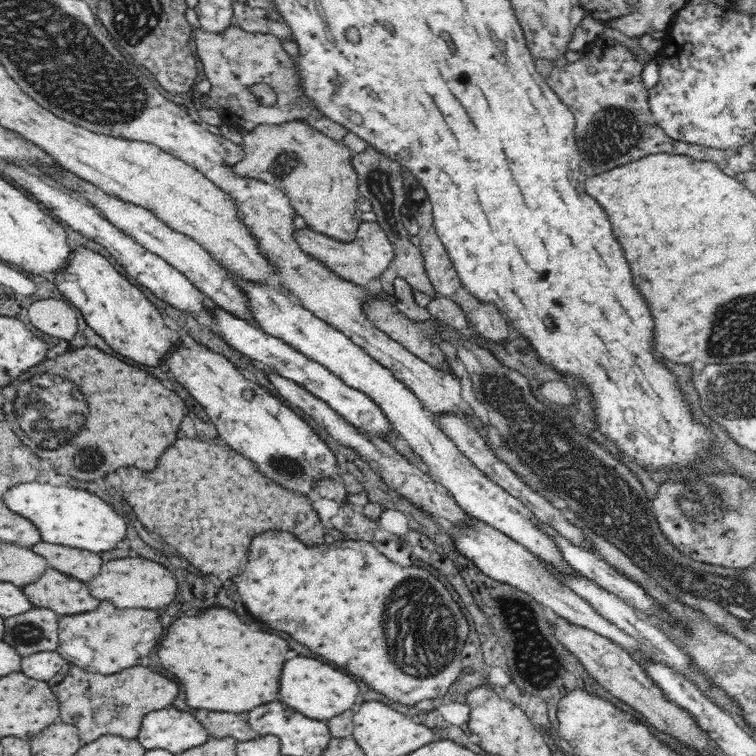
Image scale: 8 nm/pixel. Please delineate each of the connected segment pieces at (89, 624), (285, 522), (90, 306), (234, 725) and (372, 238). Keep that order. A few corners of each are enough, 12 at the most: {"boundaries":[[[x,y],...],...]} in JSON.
{"boundaries":[[[154,610],[60,618],[58,652],[98,674],[136,666],[160,642]],[[178,432],[156,470],[120,468],[138,520],[206,574],[250,540],[326,530],[308,495]],[[79,246],[54,284],[113,350],[164,363],[182,341],[98,252]],[[198,710],[216,738],[252,740],[258,734],[232,712]],[[362,221],[351,241],[310,228],[298,246],[361,287],[380,279],[394,247],[377,222]]]}

